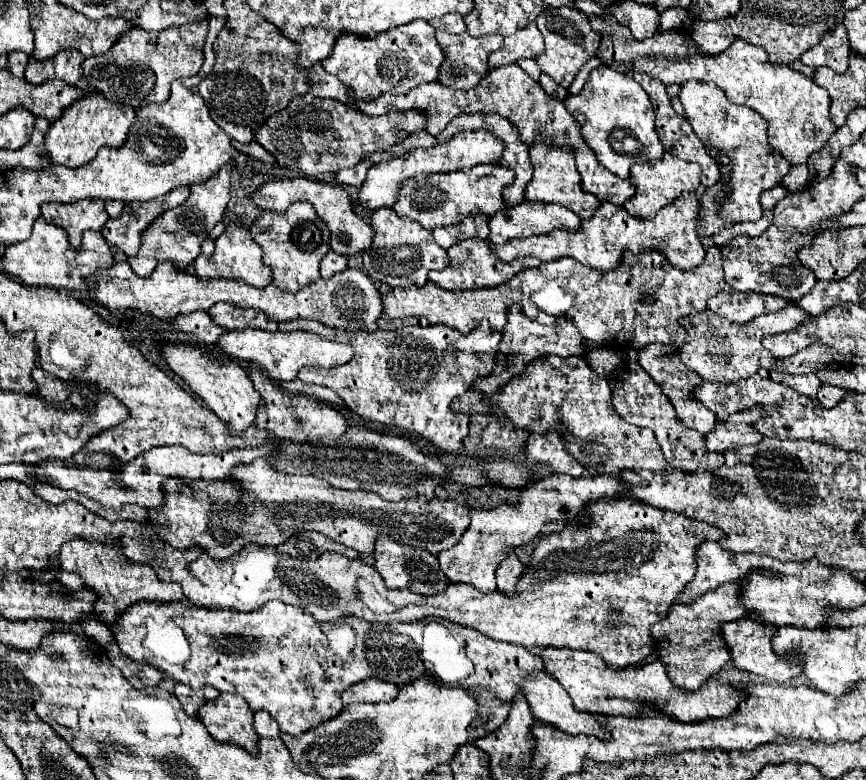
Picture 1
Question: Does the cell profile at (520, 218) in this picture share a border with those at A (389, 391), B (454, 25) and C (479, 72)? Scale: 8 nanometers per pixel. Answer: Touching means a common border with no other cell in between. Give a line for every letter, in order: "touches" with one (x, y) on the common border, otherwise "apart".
A: apart
B: apart
C: apart

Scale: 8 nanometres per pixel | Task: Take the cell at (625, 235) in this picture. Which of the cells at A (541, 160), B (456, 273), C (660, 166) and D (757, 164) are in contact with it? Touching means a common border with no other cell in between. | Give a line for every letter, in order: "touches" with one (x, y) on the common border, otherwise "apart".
A: touches (593, 213)
B: touches (513, 259)
C: touches (658, 210)
D: touches (695, 222)

